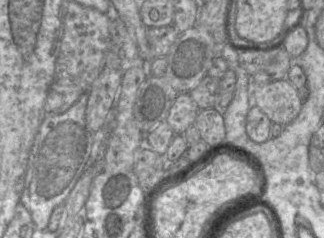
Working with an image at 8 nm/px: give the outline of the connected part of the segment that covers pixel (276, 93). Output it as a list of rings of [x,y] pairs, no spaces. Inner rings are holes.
[[[279,79],[253,89],[252,102],[271,120],[286,126],[299,114],[303,101],[297,88],[287,79]]]

